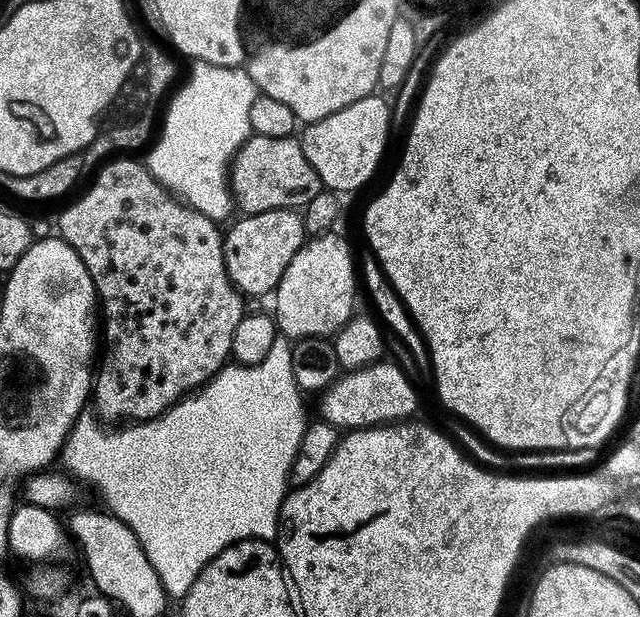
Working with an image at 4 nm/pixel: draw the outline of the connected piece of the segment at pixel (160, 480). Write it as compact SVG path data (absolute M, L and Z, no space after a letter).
M277 334L274 338L273 347L269 354L259 364L236 364L223 367L213 379L208 380L202 388L186 395L177 401L167 412L160 416L154 416L151 420L142 422L127 422L122 426L104 426L94 415L84 414L80 416L74 428L71 429L67 440L63 443L61 453L61 464L75 480L84 485L95 484L97 491L103 495L106 511L121 519L132 528L148 555L149 562L157 572L161 580L161 586L167 592L168 597L182 598L193 586L197 574L210 560L221 550L228 548L230 544L236 544L238 540L266 540L268 542L276 539L279 532L279 511L289 491L291 479L291 467L297 458L297 450L301 446L301 438L305 434L309 423L309 415L303 409L304 393L300 391L297 382L294 380L293 358L291 357L292 341L290 337Z

